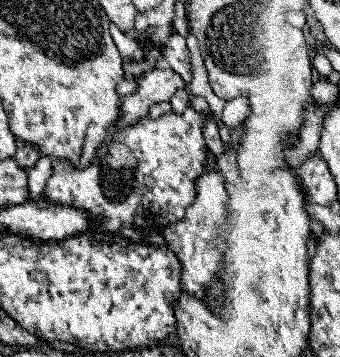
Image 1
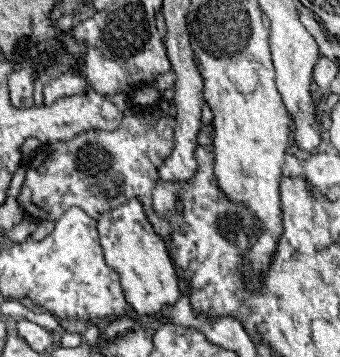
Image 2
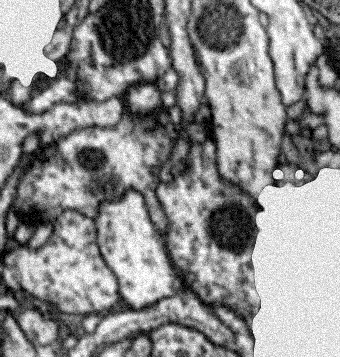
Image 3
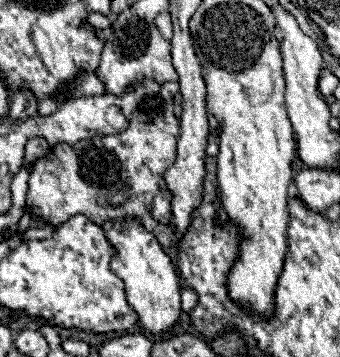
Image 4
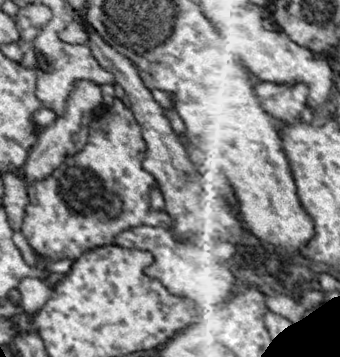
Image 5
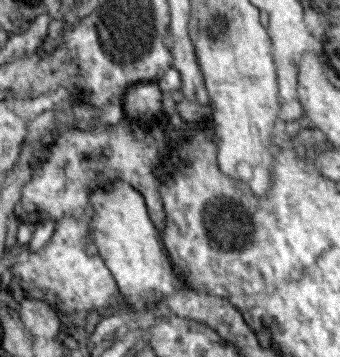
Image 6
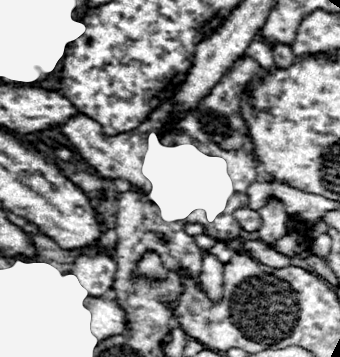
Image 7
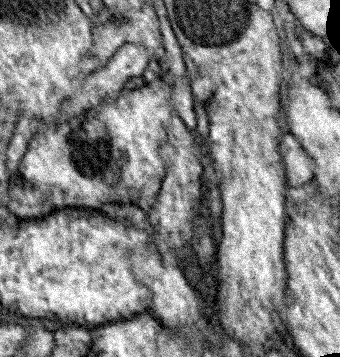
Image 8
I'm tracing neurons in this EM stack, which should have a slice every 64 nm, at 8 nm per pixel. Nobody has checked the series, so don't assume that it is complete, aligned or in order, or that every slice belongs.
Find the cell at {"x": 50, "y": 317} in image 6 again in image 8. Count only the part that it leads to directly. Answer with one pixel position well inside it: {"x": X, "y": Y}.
{"x": 38, "y": 350}

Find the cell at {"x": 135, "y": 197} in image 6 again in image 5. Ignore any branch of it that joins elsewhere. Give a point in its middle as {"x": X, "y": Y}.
{"x": 181, "y": 267}

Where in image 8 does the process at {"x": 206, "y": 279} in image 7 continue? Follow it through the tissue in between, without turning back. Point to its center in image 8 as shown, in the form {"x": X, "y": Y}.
{"x": 202, "y": 88}

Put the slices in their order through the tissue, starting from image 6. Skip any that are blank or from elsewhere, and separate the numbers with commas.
6, 3, 2, 4, 5, 8, 1, 7

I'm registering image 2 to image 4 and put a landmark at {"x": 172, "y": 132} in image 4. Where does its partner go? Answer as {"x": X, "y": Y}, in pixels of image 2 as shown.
{"x": 167, "y": 124}

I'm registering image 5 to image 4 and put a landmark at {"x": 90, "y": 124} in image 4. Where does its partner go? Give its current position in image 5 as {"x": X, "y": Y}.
{"x": 54, "y": 158}

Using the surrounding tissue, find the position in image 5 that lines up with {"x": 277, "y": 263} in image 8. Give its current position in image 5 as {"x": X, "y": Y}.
{"x": 299, "y": 209}

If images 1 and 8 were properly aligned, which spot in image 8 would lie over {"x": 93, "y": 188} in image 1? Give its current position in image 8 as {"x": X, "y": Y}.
{"x": 69, "y": 164}

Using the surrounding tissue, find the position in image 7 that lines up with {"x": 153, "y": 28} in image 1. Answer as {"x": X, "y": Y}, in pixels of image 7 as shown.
{"x": 324, "y": 239}

